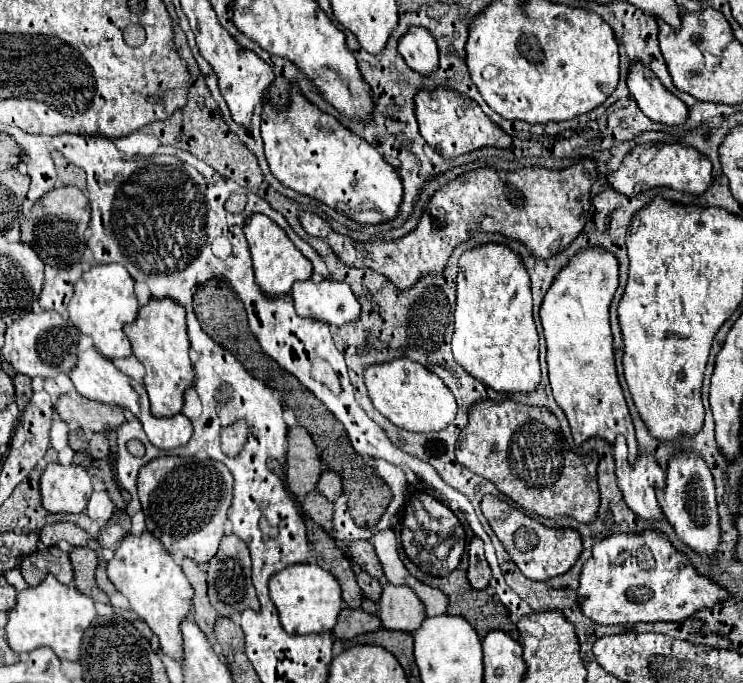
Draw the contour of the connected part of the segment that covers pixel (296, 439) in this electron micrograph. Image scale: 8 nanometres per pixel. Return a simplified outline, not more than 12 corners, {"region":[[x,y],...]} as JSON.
{"region":[[288,427],[288,489],[316,489],[320,455],[308,431]]}

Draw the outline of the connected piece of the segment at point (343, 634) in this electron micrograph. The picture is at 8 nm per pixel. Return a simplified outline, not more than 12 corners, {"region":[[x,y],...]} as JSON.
{"region":[[344,607],[332,633],[338,639],[376,631],[380,619]]}

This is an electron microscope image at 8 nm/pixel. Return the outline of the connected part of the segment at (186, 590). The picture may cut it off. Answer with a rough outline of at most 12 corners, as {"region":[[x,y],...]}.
{"region":[[144,531],[128,533],[108,577],[130,609],[182,659],[192,587]]}

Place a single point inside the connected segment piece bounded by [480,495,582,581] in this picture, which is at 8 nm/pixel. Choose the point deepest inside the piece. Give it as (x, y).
(540, 552)

